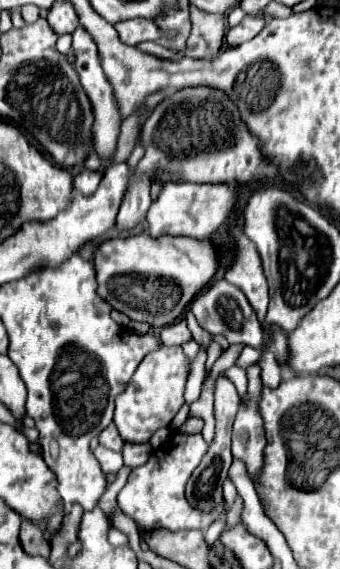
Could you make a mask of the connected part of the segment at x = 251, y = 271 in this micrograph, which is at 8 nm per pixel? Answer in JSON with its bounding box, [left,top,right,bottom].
[225,229,269,327]

